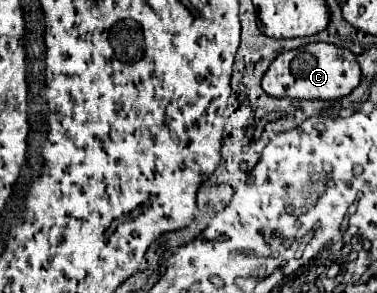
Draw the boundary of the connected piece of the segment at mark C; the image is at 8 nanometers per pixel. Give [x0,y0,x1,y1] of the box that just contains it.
[263,44,361,100]

